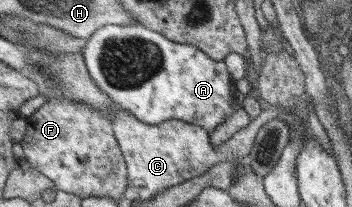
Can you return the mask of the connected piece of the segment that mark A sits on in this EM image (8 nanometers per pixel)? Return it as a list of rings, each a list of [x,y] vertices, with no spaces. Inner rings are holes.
[[[144,24],[103,25],[87,36],[81,54],[98,89],[142,123],[178,120],[212,133],[234,113],[232,81],[223,61],[212,61],[191,43],[170,40]]]

